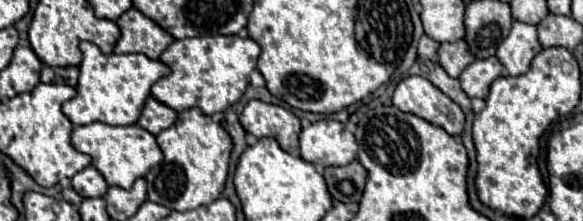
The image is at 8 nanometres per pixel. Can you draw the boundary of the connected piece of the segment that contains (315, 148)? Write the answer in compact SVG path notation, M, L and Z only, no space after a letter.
M318 120L300 132L300 156L318 168L350 164L356 152L352 132L336 120Z

